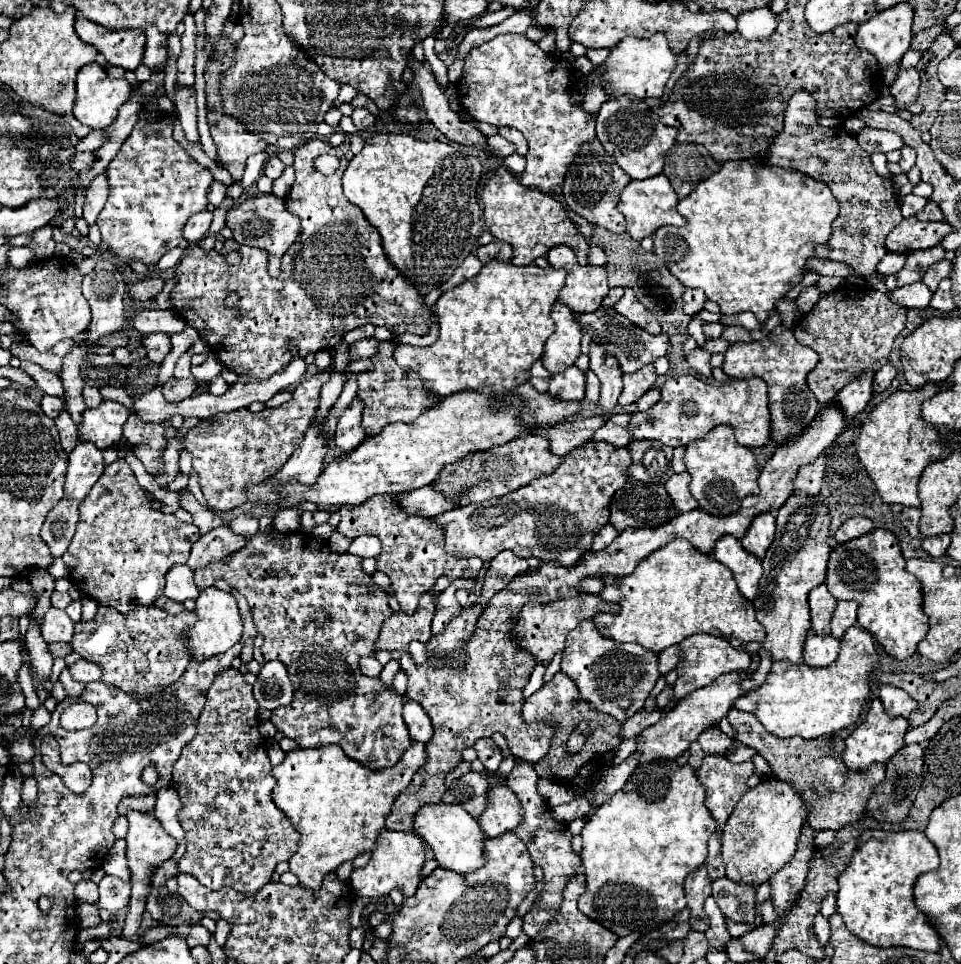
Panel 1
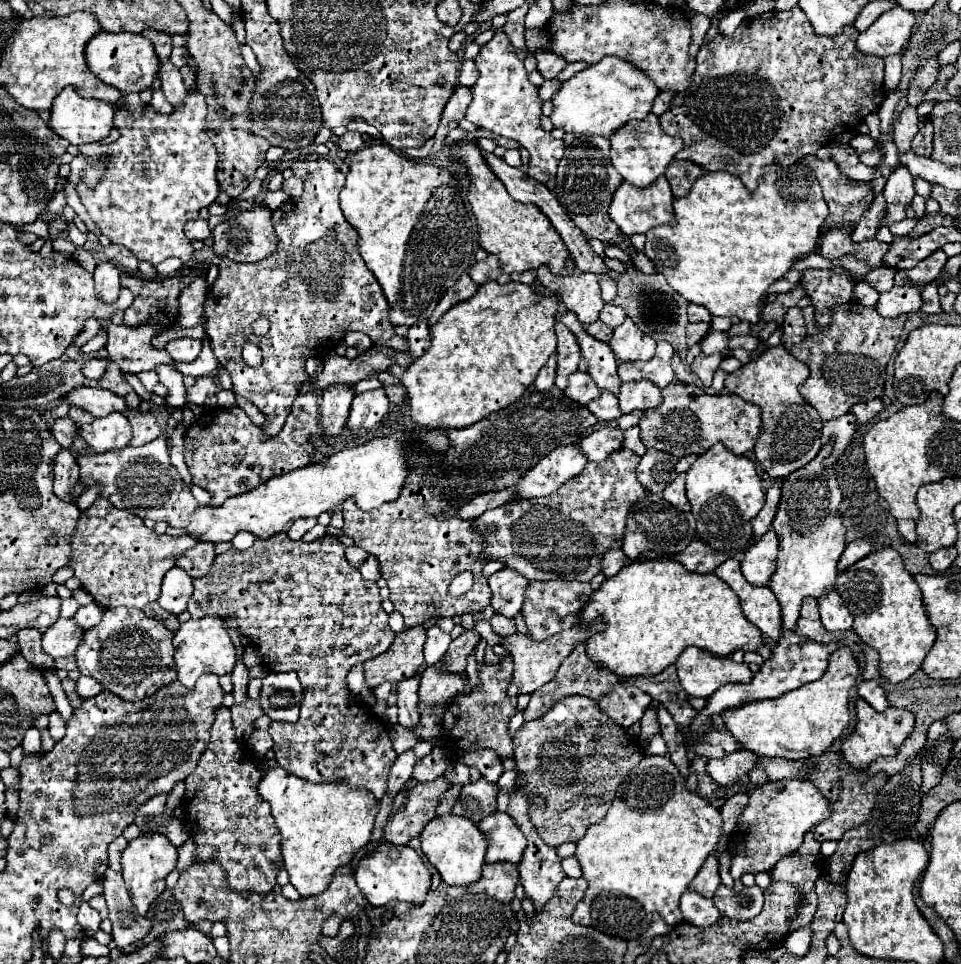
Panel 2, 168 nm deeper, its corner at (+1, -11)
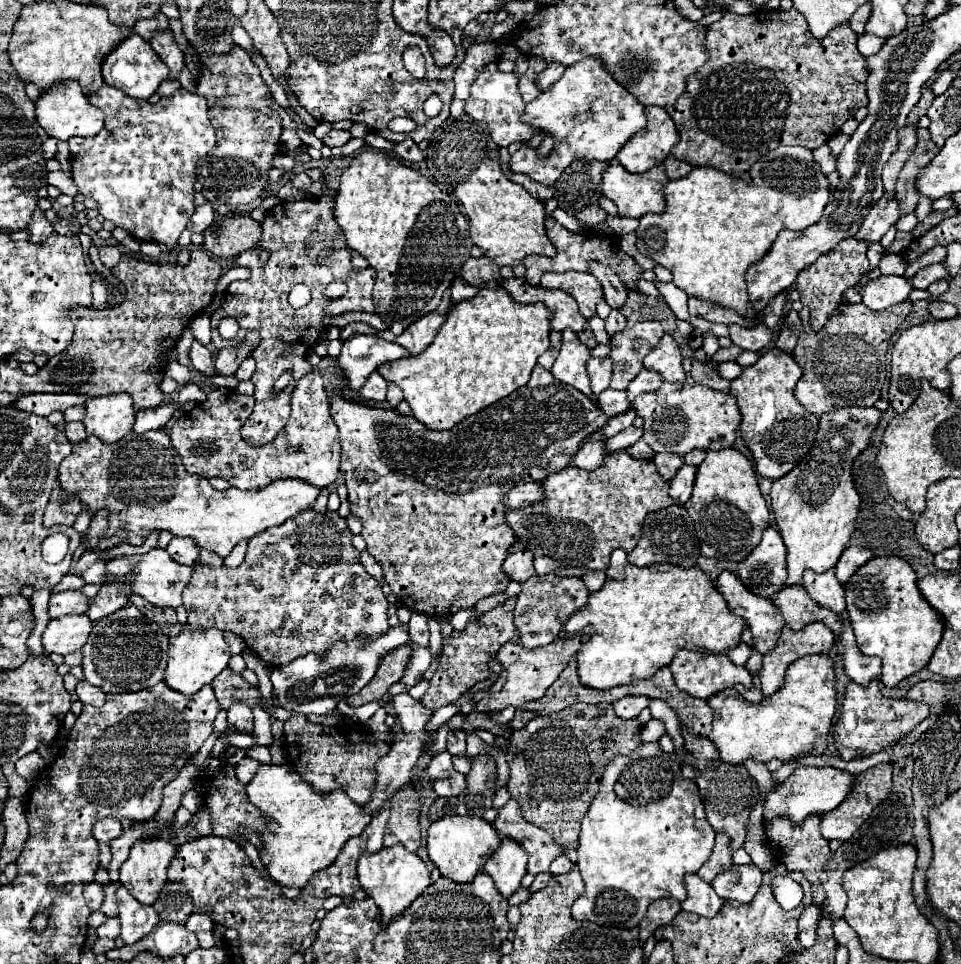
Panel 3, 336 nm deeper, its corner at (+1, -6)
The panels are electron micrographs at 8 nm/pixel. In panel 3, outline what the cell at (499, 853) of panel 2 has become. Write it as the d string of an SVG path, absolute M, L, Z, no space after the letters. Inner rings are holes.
M503 837L499 849L487 859L483 869L493 877L495 887L503 897L509 897L521 885L521 877L527 873L525 869L527 857L521 843Z

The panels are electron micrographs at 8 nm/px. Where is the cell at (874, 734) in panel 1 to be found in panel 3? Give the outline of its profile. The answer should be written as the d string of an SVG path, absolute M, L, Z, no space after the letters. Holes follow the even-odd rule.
M871 681L867 687L849 683L845 691L845 701L841 707L841 717L833 731L835 747L839 749L839 755L845 761L851 761L857 757L869 757L873 753L879 753L891 747L895 741L911 733L927 715L929 715L929 707L925 703L915 703L907 699L889 699L881 695L877 681Z

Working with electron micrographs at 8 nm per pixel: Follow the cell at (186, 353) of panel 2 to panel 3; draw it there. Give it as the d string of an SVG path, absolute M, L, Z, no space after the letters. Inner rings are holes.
M193 341L191 349L187 351L187 357L189 361L193 363L193 367L197 371L203 371L205 375L213 375L215 373L215 367L213 367L213 359L211 359L211 353L205 345L201 345L199 341Z

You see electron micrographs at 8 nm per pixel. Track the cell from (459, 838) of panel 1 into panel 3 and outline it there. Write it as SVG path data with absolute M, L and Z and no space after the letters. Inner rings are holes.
M447 815L437 821L433 821L427 827L427 853L433 865L441 871L443 877L455 881L455 883L471 883L481 869L481 865L487 861L487 857L499 847L501 837L493 829L491 823L487 823L483 817L461 817L461 815Z

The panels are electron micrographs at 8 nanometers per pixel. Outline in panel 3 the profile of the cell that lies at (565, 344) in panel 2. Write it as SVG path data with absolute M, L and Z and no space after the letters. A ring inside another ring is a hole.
M565 329L561 351L551 367L551 373L557 381L579 389L587 397L593 397L593 391L589 387L589 377L585 371L585 363L589 357L591 357L589 349L579 341L579 337L571 329Z

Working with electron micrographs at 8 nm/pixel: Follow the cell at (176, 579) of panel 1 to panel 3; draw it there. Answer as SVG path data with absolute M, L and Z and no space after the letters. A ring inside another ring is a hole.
M151 549L145 555L117 557L117 559L107 561L107 573L111 573L113 577L117 573L117 577L121 579L131 579L133 593L141 595L143 599L147 599L149 603L157 607L179 607L183 603L181 593L191 579L191 571L193 571L191 567L185 567L173 561L165 549Z

